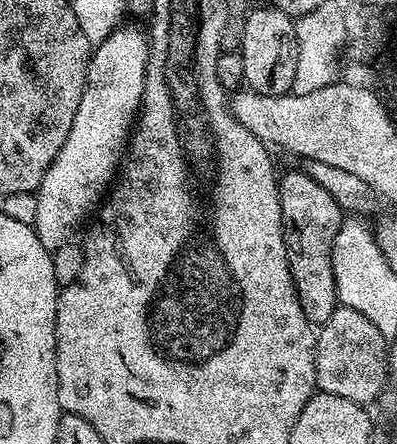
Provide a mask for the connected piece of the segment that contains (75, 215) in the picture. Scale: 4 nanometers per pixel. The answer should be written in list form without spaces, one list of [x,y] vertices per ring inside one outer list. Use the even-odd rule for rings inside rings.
[[[121,26],[95,45],[88,62],[88,84],[84,87],[82,102],[78,102],[74,126],[70,126],[70,134],[66,134],[66,142],[62,142],[62,150],[58,150],[58,158],[50,162],[46,178],[42,178],[34,193],[34,227],[42,246],[51,250],[69,243],[73,239],[72,231],[84,219],[87,221],[105,199],[126,155],[144,102],[149,43],[145,29],[143,32],[140,28]]]

